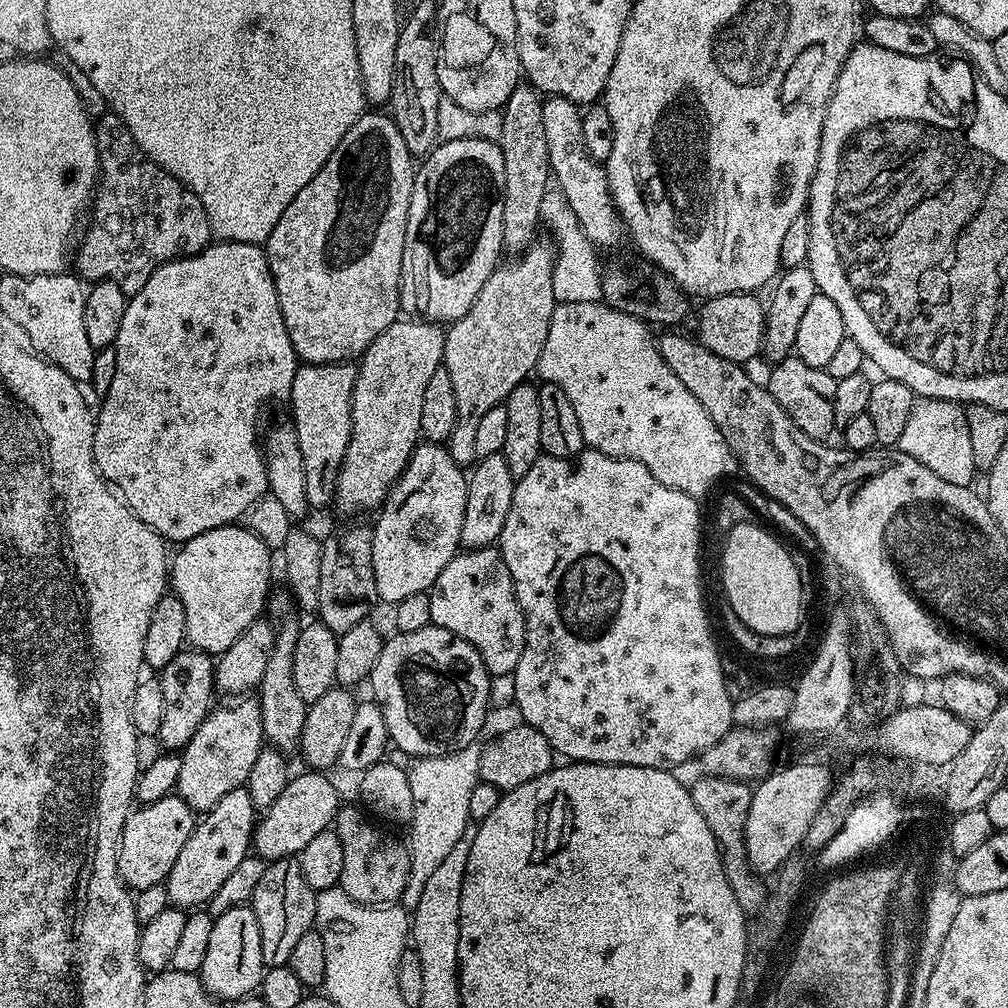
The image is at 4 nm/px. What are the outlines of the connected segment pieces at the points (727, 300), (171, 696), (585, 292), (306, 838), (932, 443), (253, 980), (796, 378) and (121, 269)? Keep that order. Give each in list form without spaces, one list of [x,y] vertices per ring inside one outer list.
[[[747,292],[722,294],[710,296],[703,301],[700,313],[696,316],[696,332],[699,343],[702,343],[718,358],[726,358],[741,366],[747,365],[747,360],[752,360],[761,355],[764,347],[764,317],[765,305],[760,304],[761,297]]]
[[[185,650],[177,654],[169,664],[159,669],[158,677],[162,686],[163,713],[158,733],[161,749],[176,754],[194,738],[194,730],[202,726],[214,707],[214,687],[216,685],[216,665],[213,657],[206,652]]]
[[[549,189],[542,200],[541,223],[549,228],[557,250],[556,264],[552,271],[554,296],[557,303],[590,302],[600,300],[602,264],[598,262],[597,247],[584,232],[566,196],[558,189]]]
[[[304,770],[301,776],[293,775],[289,779],[278,802],[274,802],[274,806],[265,810],[256,821],[256,830],[252,833],[255,855],[264,857],[268,862],[296,858],[317,834],[329,831],[342,801],[339,790],[328,776],[323,771]]]
[[[920,398],[913,403],[910,419],[906,421],[906,430],[898,445],[901,452],[918,458],[922,466],[930,466],[938,478],[954,482],[954,486],[969,486],[973,483],[972,475],[977,475],[974,466],[974,453],[970,447],[970,426],[966,426],[965,405],[955,400],[929,400]]]
[[[251,907],[231,908],[226,910],[226,914],[215,917],[206,956],[198,971],[205,990],[221,1002],[253,995],[259,989],[264,969],[262,934],[259,933],[258,918]]]
[[[789,354],[785,360],[777,360],[771,365],[772,373],[766,379],[768,393],[786,410],[790,422],[802,430],[812,440],[821,442],[829,439],[831,432],[837,431],[834,422],[834,390],[836,389],[836,379],[828,372],[827,368],[815,368],[806,366],[794,354]]]
[[[105,112],[95,121],[94,127],[100,155],[100,181],[90,205],[92,221],[85,232],[83,229],[82,239],[74,252],[74,268],[76,264],[75,271],[88,282],[112,280],[124,291],[124,295],[130,298],[138,290],[142,290],[146,282],[150,282],[150,274],[154,274],[156,268],[161,268],[166,262],[181,256],[198,254],[213,243],[212,227],[202,202],[192,189],[174,179],[164,168],[159,168],[136,145],[130,130],[115,112]]]

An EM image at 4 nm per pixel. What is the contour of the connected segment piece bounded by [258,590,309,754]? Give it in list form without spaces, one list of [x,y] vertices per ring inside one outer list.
[[[273,591],[269,595],[266,608],[269,613],[273,612],[271,615],[278,621],[278,627],[276,628],[274,650],[270,650],[270,658],[266,662],[266,674],[262,674],[262,682],[258,689],[262,730],[264,731],[265,741],[271,747],[278,749],[279,752],[291,754],[291,752],[295,753],[300,747],[302,730],[306,723],[309,707],[298,694],[298,689],[294,687],[294,646],[301,625],[296,624],[294,617],[288,616],[291,612],[294,612],[294,600],[287,591]]]

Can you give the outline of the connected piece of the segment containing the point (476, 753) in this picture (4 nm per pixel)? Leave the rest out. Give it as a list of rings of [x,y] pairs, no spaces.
[[[471,744],[444,756],[421,757],[409,767],[414,810],[408,821],[410,834],[406,839],[406,846],[411,854],[411,874],[406,890],[398,901],[409,912],[417,908],[427,879],[434,874],[469,827],[471,791],[480,782],[480,749],[479,745]]]

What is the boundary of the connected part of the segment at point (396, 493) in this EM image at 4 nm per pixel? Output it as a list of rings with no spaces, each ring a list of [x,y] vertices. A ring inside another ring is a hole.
[[[427,442],[417,443],[416,449],[412,452],[412,456],[408,460],[406,470],[396,480],[396,485],[392,487],[384,503],[378,509],[376,524],[372,528],[373,538],[373,568],[374,568],[374,586],[376,587],[376,595],[382,601],[389,600],[395,602],[406,598],[410,594],[418,594],[419,592],[428,592],[432,587],[432,583],[438,578],[438,574],[442,574],[442,570],[446,570],[446,562],[450,562],[455,558],[457,552],[461,551],[460,535],[462,534],[462,518],[466,518],[466,490],[468,489],[468,478],[465,469],[456,463],[452,455],[448,453],[444,444],[430,444]]]

